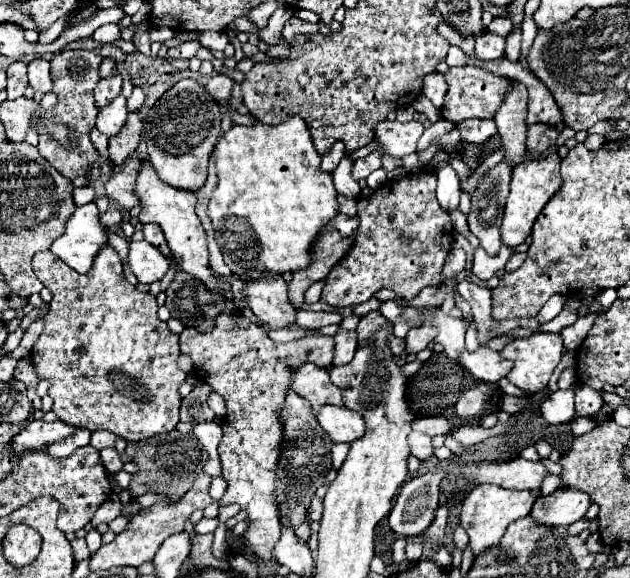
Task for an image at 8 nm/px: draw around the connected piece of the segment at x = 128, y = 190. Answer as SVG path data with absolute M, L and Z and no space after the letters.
M131 158L121 168L117 168L109 178L109 182L105 184L109 200L123 210L131 210L133 206L139 204L137 202L139 198L135 196L135 180L137 180L139 168L141 168L141 160Z

